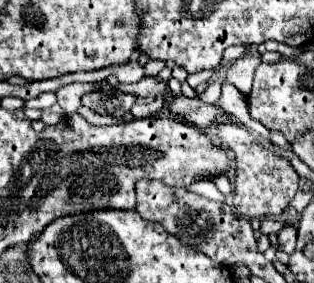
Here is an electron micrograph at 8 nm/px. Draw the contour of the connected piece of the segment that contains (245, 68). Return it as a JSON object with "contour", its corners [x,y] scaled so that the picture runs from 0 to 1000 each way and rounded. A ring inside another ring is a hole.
{"contour":[[[783,187],[764,208],[752,208],[726,251],[720,251],[720,293],[739,293],[745,307],[758,307],[777,336],[790,336],[790,322],[803,314],[803,279],[809,279],[809,251],[828,230],[828,187]]]}

